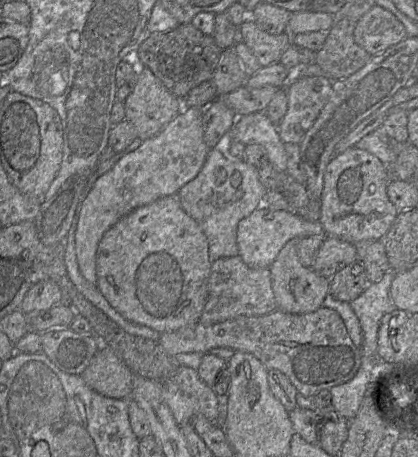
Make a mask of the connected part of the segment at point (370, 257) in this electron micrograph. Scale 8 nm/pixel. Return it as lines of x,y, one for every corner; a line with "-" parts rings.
362,240
354,243
357,259
364,264
367,285
379,281
391,271
383,240

